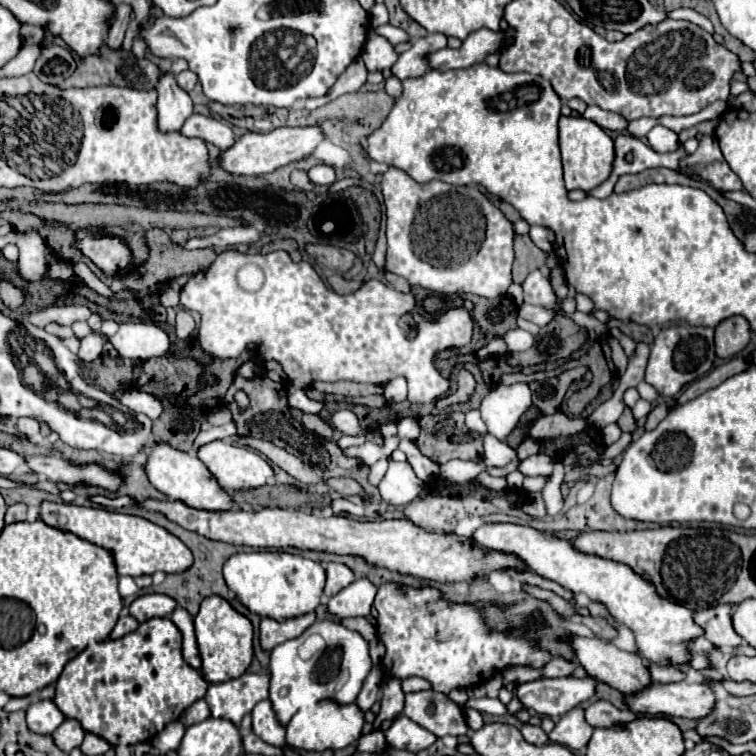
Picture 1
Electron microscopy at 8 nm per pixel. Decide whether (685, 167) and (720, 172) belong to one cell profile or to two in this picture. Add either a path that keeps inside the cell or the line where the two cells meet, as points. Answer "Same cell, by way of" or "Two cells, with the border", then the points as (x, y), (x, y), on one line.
Same cell, by way of (703, 171)

